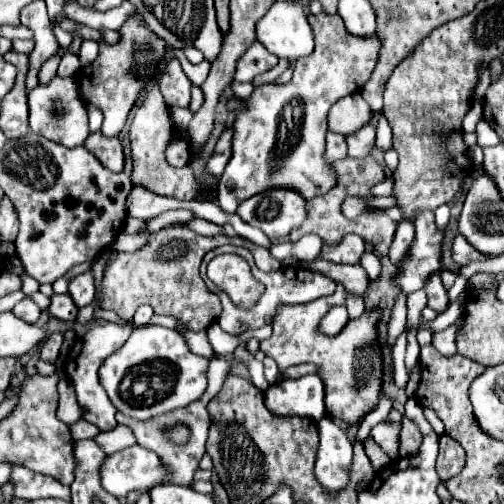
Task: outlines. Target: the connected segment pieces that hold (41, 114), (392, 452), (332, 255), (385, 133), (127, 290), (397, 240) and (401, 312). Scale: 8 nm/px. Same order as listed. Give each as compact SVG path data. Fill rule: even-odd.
M55 76L51 80L51 84L47 84L47 86L39 84L37 88L33 88L27 98L29 98L29 128L35 134L41 134L47 140L63 144L67 148L75 148L85 142L85 138L89 136L87 110L79 98L75 78Z
M381 422L371 428L373 440L383 448L383 452L387 452L387 456L391 460L395 460L399 456L399 426L401 426L401 422L393 422L393 424Z
M347 234L345 238L341 238L341 242L333 246L323 246L323 252L319 258L327 262L335 262L335 264L355 264L359 262L363 252L365 252L363 238L355 234Z
M385 116L379 118L379 124L377 124L377 146L385 152L391 148L391 128L389 128L389 122Z
M175 224L155 234L141 250L117 252L113 256L103 278L101 308L113 310L121 318L131 320L135 310L141 304L149 304L155 310L155 314L173 316L179 322L183 322L189 330L195 330L195 332L207 330L213 322L217 322L221 314L221 302L217 294L209 292L205 282L199 278L199 264L209 250L223 246L223 244L239 244L247 248L263 272L281 268L281 262L275 260L267 248L259 248L257 244L245 238L229 238L225 234L197 236L189 228Z
M401 220L399 226L397 226L397 232L395 232L395 238L391 242L391 250L389 250L389 260L397 266L401 262L401 258L405 256L407 248L411 246L415 238L415 228L409 220Z
M401 292L401 294L397 296L397 300L395 300L393 314L391 314L391 320L389 320L389 338L387 338L389 346L395 344L397 336L399 336L399 334L403 332L403 328L405 328L405 298L407 298L407 296Z

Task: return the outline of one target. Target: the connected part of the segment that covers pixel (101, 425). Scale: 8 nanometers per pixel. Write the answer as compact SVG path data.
M111 322L95 324L85 332L85 336L75 340L75 344L71 348L71 354L69 354L69 360L65 364L65 374L69 376L69 380L73 382L73 386L77 390L79 406L83 406L83 420L97 426L101 432L113 430L117 426L117 422L115 422L115 412L117 410L115 410L115 406L111 406L111 400L107 398L103 386L99 384L97 370L109 354L113 354L117 348L121 348L127 342L129 334L131 334L129 326L119 326L119 324L111 324Z

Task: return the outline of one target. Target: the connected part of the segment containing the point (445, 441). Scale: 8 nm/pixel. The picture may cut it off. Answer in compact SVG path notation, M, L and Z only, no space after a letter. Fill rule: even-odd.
M447 434L439 436L439 453L436 461L436 470L439 478L445 482L445 478L457 476L465 466L466 453L453 438Z

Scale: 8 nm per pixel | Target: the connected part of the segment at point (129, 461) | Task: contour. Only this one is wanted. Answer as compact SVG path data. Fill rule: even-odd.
M137 444L109 454L99 474L101 486L117 498L125 498L131 490L151 490L167 478L159 456Z

